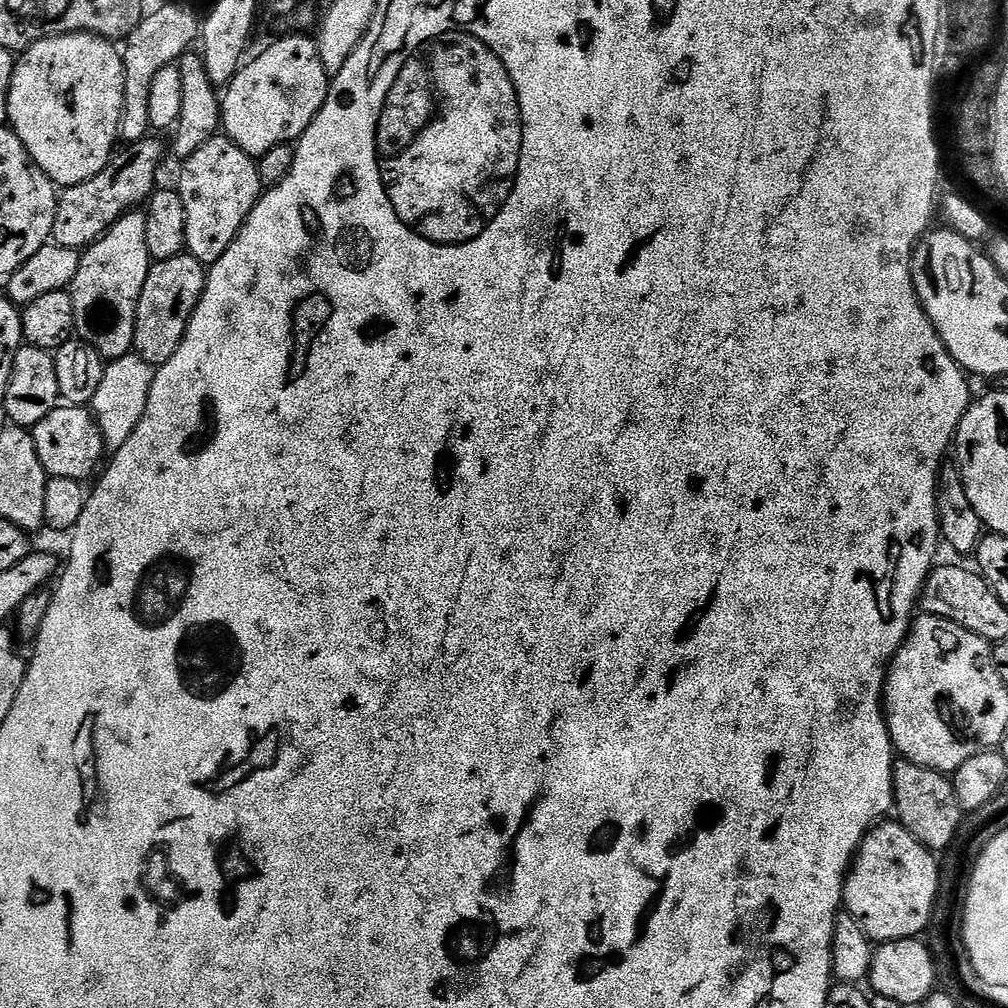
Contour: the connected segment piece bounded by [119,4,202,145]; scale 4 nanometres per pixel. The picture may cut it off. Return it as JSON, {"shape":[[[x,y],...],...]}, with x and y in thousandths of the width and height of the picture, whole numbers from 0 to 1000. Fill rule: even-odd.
{"shape":[[[163,4],[156,12],[148,11],[133,26],[131,33],[122,41],[123,57],[123,112],[119,118],[118,138],[124,144],[136,143],[148,134],[149,85],[161,69],[172,66],[184,52],[198,39],[199,17],[193,16],[179,4]]]}

